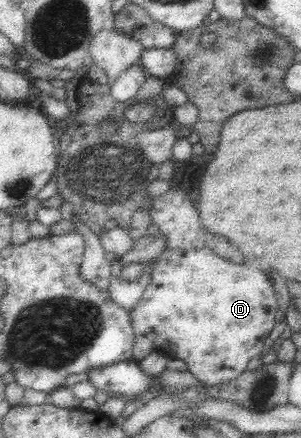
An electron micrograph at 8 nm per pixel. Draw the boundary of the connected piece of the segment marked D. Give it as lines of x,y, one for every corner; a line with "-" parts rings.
166,250
152,271
151,283
147,286
142,301
136,311
129,313
132,328
136,334
133,359
139,362
152,351
162,351
168,357
182,359
188,372
209,388
236,379
248,370
248,364
254,357
259,357
264,342
274,328
277,306
273,285
265,269
260,265
236,265
218,257
210,250

